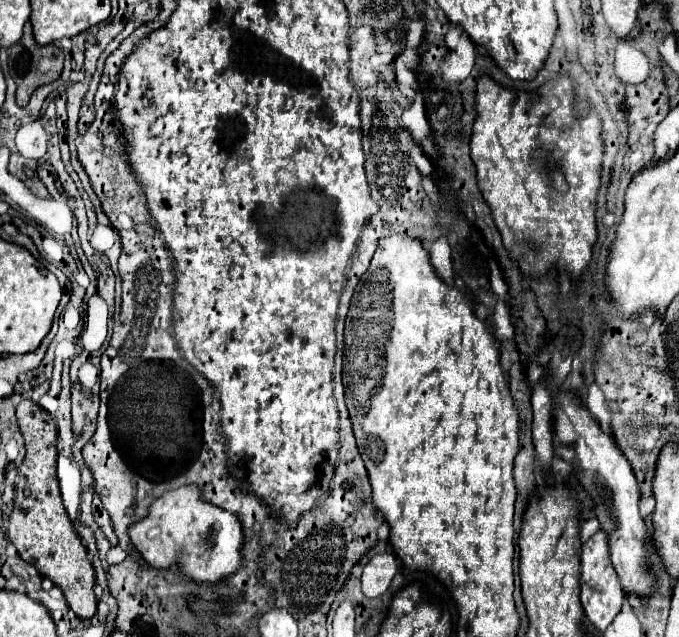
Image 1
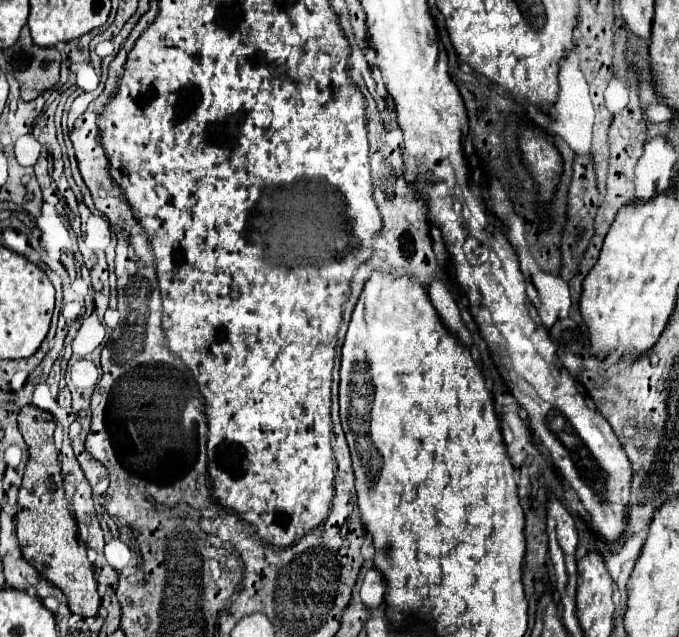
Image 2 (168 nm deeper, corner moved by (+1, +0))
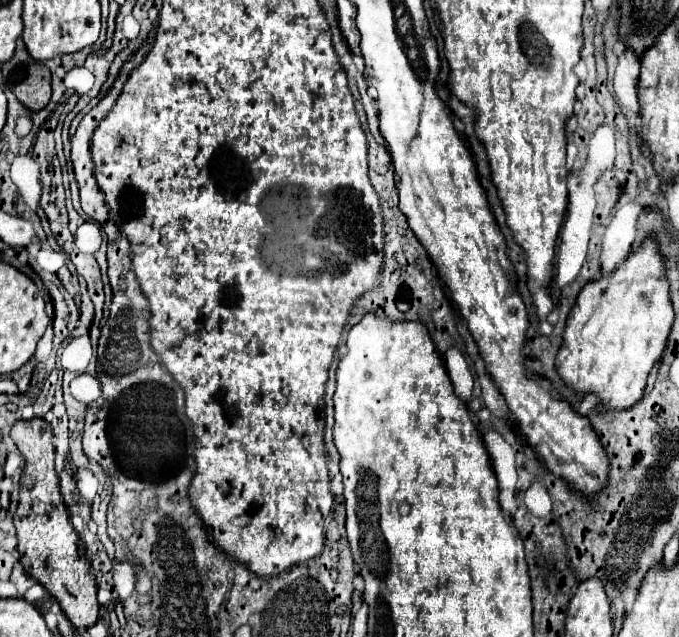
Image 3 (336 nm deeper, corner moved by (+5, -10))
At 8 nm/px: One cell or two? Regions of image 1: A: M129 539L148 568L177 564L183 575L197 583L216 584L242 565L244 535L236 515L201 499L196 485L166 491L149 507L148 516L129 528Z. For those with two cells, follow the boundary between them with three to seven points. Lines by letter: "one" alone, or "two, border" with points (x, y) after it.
A: one

